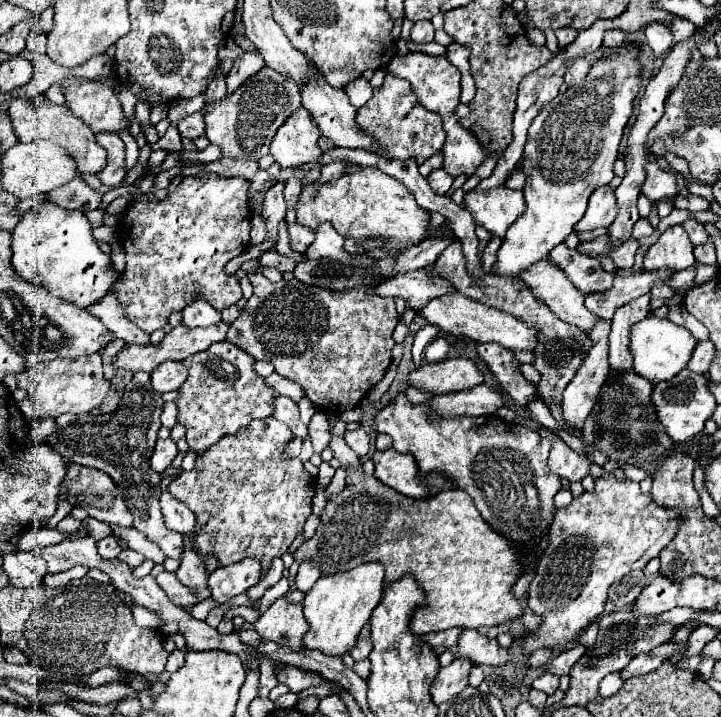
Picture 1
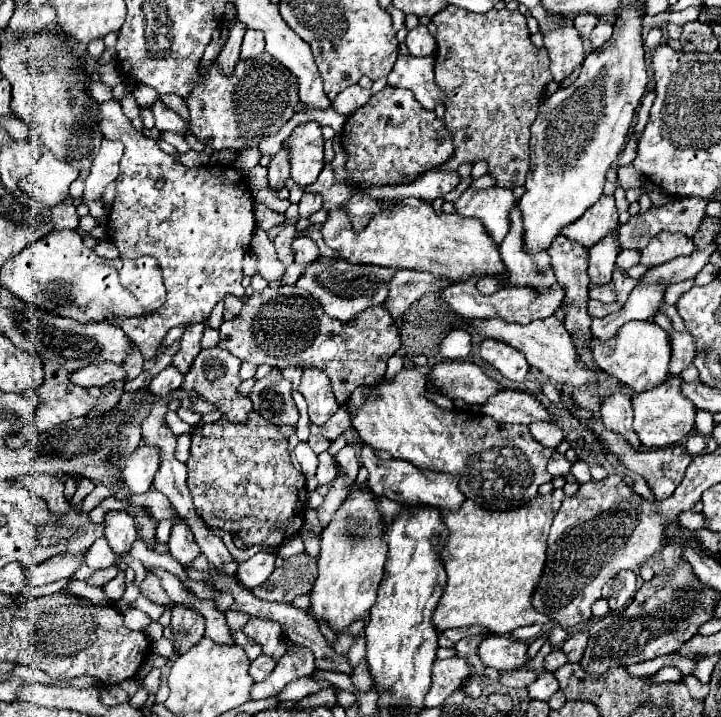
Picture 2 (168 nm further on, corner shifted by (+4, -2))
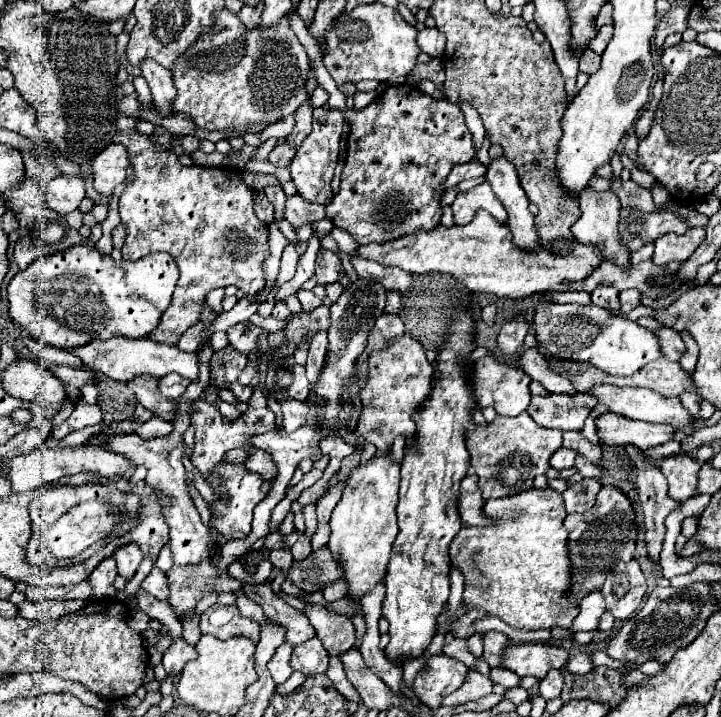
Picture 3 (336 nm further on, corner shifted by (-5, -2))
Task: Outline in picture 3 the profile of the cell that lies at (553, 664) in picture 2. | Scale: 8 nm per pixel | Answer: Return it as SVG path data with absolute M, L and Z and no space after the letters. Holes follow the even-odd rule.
M571 652L571 660L567 662L567 670L575 674L589 674L595 666L591 664L591 656L587 652Z

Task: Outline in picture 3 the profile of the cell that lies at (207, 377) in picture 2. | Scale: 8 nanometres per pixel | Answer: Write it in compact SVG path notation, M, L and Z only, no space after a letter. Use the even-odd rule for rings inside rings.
M231 346L213 352L213 358L211 358L211 374L215 376L217 384L221 380L235 382L237 376L241 374L241 370L245 366L247 366L247 356L241 354L241 352L237 352Z

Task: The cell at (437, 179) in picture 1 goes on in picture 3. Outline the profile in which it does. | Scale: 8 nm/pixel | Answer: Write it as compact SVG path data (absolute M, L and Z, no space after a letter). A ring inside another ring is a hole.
M471 160L471 162L465 162L465 164L457 164L453 166L451 170L451 176L447 178L447 184L445 188L451 188L451 186L457 186L459 182L463 180L469 180L469 178L477 178L477 176L483 176L485 174L485 166L477 160Z

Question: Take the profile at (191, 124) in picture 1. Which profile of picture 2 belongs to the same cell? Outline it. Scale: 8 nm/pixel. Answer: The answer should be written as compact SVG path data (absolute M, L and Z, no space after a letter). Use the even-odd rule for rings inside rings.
M160 100L154 102L152 114L154 114L154 118L156 118L156 128L158 128L160 132L164 132L164 130L176 132L176 134L186 134L186 132L188 132L188 122L182 120L174 110L166 108Z

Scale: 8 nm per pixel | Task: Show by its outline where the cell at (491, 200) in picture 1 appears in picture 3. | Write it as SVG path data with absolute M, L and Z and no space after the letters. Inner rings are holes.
M487 182L475 186L467 192L459 192L455 202L451 204L451 208L453 208L455 226L463 226L463 224L471 222L477 210L487 210L501 224L507 222L507 212L503 208L501 200L491 192L491 186Z

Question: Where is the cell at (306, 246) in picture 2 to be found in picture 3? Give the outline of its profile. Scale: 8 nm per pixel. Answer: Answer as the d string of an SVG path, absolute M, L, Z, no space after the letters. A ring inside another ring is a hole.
M321 248L319 256L317 256L317 272L315 272L319 284L323 284L323 286L335 284L335 282L339 282L339 278L343 274L345 274L345 270L341 266L339 256Z

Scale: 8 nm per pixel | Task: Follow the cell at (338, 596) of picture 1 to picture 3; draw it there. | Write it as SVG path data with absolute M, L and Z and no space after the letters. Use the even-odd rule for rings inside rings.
M377 452L369 462L359 464L349 472L341 500L333 510L329 550L345 570L343 578L349 582L347 596L353 600L359 600L363 592L375 588L375 584L387 574L391 544L397 536L397 492L399 464L391 460L389 452Z

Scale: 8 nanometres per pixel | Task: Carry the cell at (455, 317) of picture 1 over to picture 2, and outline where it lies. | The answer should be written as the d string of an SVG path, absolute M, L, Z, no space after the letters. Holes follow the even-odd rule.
M498 316L494 318L480 318L480 320L468 320L468 326L480 336L480 338L492 338L492 340L500 340L510 344L512 348L516 348L518 352L522 352L528 360L528 364L536 370L540 370L544 376L548 376L550 380L554 380L554 384L564 386L566 382L582 386L588 384L592 380L600 380L600 392L598 396L606 396L608 392L616 390L616 380L612 380L612 376L608 376L606 372L594 372L590 368L586 368L586 364L578 364L576 360L576 352L574 352L574 344L570 340L570 334L566 332L562 320L550 316L544 320L534 320L530 324L514 324L514 322L506 322Z

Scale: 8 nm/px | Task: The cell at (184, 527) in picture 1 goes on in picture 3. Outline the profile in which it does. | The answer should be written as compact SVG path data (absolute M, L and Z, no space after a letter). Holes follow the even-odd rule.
M203 560L199 568L171 568L167 574L169 584L169 606L177 616L191 612L195 604L211 592L241 592L243 584L231 578L227 572L221 574L211 560Z

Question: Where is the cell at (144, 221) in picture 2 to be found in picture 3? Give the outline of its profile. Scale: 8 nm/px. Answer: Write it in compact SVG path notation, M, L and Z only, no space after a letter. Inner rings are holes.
M135 130L116 133L113 143L127 148L129 160L135 170L135 180L125 188L119 198L121 222L127 226L127 240L121 248L123 260L139 260L151 252L167 252L173 256L181 278L173 292L169 308L163 312L159 326L151 332L151 340L177 344L181 334L199 322L199 314L209 290L235 284L243 296L257 294L265 288L267 280L263 274L263 262L269 256L269 228L253 212L253 190L245 186L239 171L229 167L203 168L203 166L181 166L173 152L159 152L151 144L149 136Z

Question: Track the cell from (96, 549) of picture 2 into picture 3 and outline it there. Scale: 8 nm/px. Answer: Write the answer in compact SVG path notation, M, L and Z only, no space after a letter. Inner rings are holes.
M105 558L89 576L91 588L93 588L93 596L95 598L105 598L105 596L113 596L115 588L113 588L113 580L117 576L117 566L113 558Z

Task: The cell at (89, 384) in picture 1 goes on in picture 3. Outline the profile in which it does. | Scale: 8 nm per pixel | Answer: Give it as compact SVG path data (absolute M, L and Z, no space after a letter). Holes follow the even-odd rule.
M65 386L65 388L67 388L69 400L73 400L73 404L75 404L75 410L69 416L67 422L63 422L61 426L53 428L51 436L55 440L63 440L67 434L71 434L75 430L81 430L85 426L93 426L93 424L101 422L101 410L99 410L99 406L87 406L87 404L83 404L81 402L81 392L77 388L73 388L73 386Z

